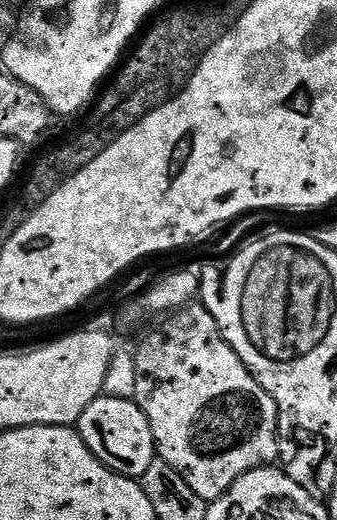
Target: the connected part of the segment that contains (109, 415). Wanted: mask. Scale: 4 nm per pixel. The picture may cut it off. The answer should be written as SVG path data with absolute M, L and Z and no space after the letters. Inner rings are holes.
M105 393L99 395L78 418L76 430L90 452L117 475L129 475L131 479L141 480L142 475L148 473L148 465L155 461L152 425L148 425L148 417L144 417L133 399L108 397Z

